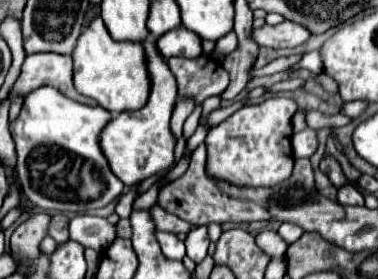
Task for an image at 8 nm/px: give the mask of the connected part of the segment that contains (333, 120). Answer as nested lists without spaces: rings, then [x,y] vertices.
[[[310,110],[310,112],[306,114],[306,122],[308,122],[308,126],[310,126],[310,128],[320,130],[320,128],[338,128],[338,126],[348,124],[350,120],[348,120],[346,116],[342,116],[342,114],[326,116],[326,114],[318,112],[318,110]]]

